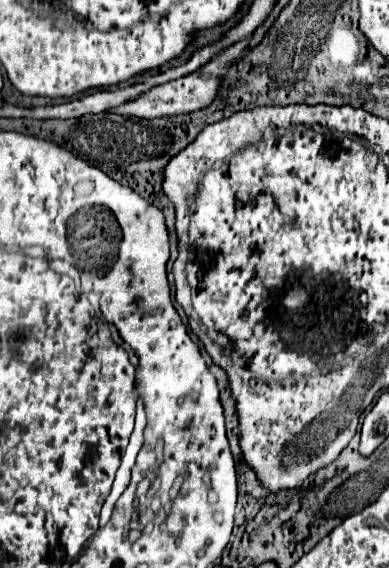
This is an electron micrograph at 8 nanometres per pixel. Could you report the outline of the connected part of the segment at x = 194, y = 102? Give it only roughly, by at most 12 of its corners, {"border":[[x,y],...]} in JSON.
{"border":[[256,30],[178,80],[108,112],[156,118],[206,108],[224,64],[254,48]]}

